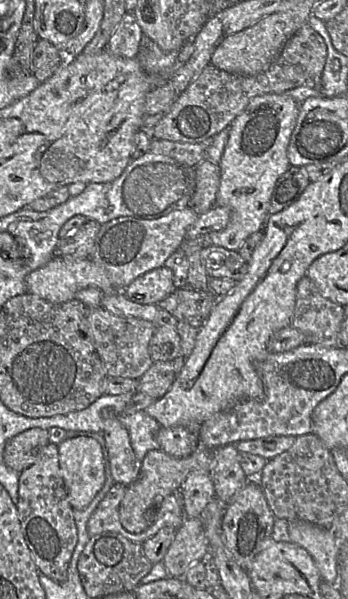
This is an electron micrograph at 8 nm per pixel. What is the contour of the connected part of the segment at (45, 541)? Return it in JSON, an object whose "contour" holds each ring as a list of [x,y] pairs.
{"contour":[[[49,443],[41,454],[39,461],[20,473],[18,503],[16,507],[21,530],[31,553],[31,557],[37,566],[38,573],[39,571],[42,572],[57,583],[65,582],[68,577],[69,564],[78,542],[78,531],[74,520],[74,508],[72,508],[69,502],[69,496],[61,475],[57,445]]]}

